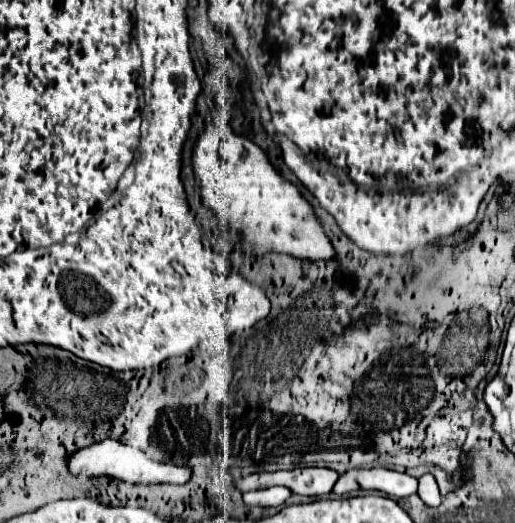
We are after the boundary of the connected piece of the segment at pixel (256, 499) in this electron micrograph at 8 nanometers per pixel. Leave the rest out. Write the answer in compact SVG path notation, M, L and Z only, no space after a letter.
M269 487L269 489L259 489L259 491L249 491L243 493L243 501L247 505L259 505L259 507L279 507L287 501L291 491L287 487Z

